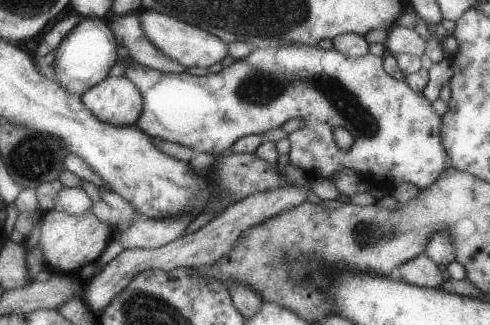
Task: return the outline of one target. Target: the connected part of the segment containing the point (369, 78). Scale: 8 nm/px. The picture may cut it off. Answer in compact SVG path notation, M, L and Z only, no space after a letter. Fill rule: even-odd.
M291 44L286 46L279 46L277 48L254 48L251 53L248 53L241 59L232 61L228 66L220 69L218 72L209 71L208 74L202 76L192 76L181 72L180 74L163 72L149 69L144 65L138 64L131 60L127 52L118 45L117 49L117 62L129 63L129 69L126 69L125 77L137 86L139 93L142 97L141 115L135 123L135 127L139 128L142 132L145 132L151 138L164 139L176 144L184 145L189 149L199 154L210 154L211 156L218 154L219 152L229 149L230 145L237 141L240 137L249 134L260 134L269 131L269 129L279 128L285 121L293 117L299 117L303 120L303 126L296 131L293 131L288 135L290 141L290 150L288 151L288 163L305 174L306 179L309 181L316 177L324 177L332 182L331 176L337 169L352 169L359 176L369 179L375 175L375 177L384 177L389 184L397 184L398 182L412 183L418 190L427 187L434 183L437 176L442 169L449 167L450 161L448 155L445 153L444 147L440 141L440 124L442 119L431 109L430 102L423 96L422 92L413 91L403 80L393 79L390 75L387 75L382 68L382 59L375 57L374 55L367 54L363 57L350 58L339 53L337 50L324 50L320 47L305 45L305 44ZM343 127L349 131L352 135L353 142L348 149L344 152L340 151L333 142L333 128Z

